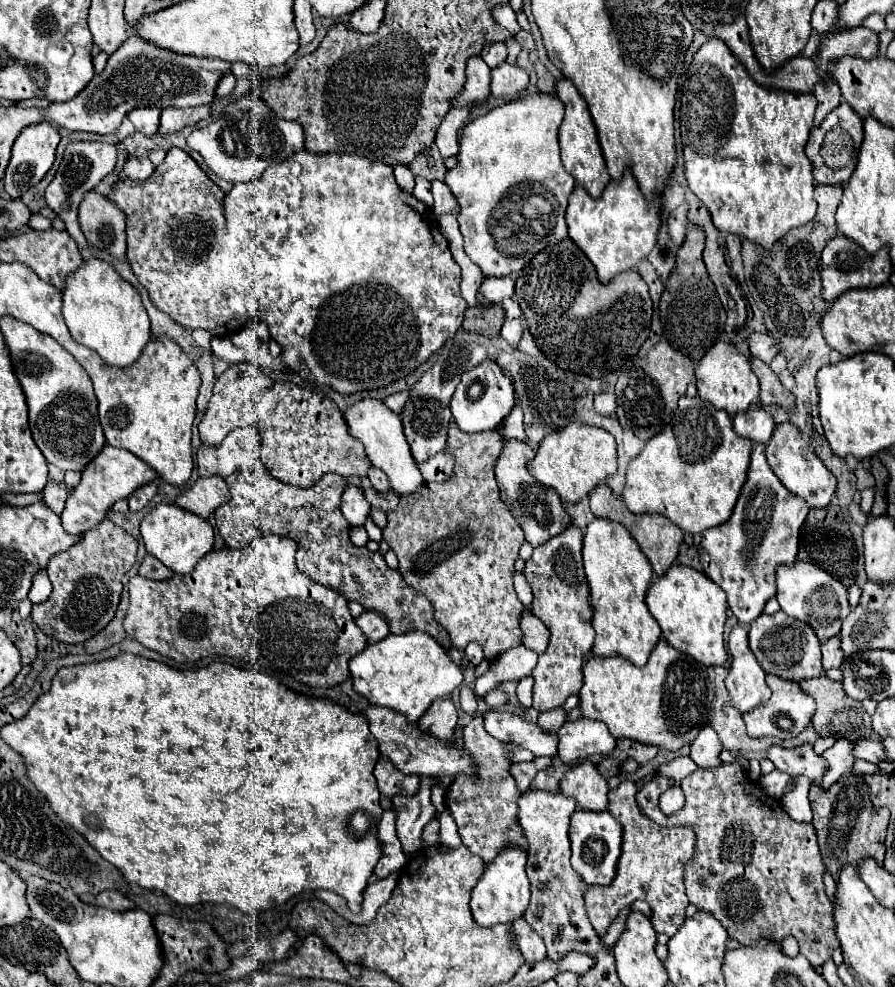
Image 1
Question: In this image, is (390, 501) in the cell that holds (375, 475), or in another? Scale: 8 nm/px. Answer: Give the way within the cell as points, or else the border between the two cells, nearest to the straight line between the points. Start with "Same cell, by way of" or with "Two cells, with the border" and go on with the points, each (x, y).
Two cells, with the border (368, 476), (368, 478), (371, 480), (371, 483), (373, 484), (373, 487), (377, 489), (377, 491), (389, 490), (390, 488)

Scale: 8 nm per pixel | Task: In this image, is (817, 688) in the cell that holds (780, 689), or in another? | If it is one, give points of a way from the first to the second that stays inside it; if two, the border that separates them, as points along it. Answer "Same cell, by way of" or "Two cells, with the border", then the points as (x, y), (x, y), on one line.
Two cells, with the border (798, 682), (798, 688), (801, 688), (801, 691), (803, 693), (806, 693), (807, 695), (813, 697), (816, 703), (816, 711), (813, 715), (811, 725)

